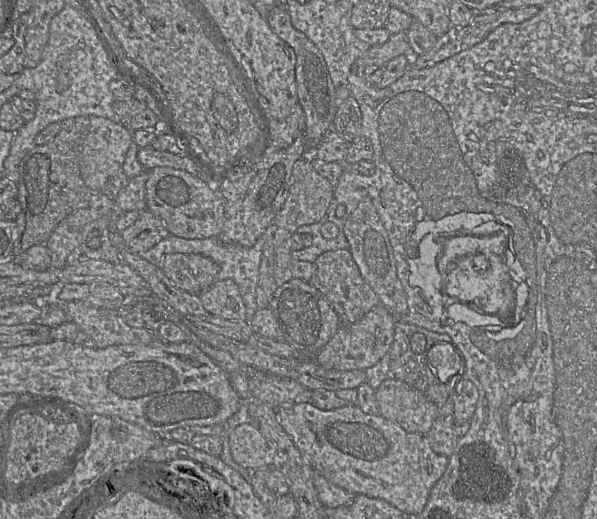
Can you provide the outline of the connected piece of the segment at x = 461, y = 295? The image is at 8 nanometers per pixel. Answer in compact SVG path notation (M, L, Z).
M501 230L489 235L460 234L448 237L438 258L438 267L443 269L444 264L451 263L458 269L447 274L445 294L484 314L509 319L515 308L516 296L515 282L506 262L509 249L512 250L510 238Z

